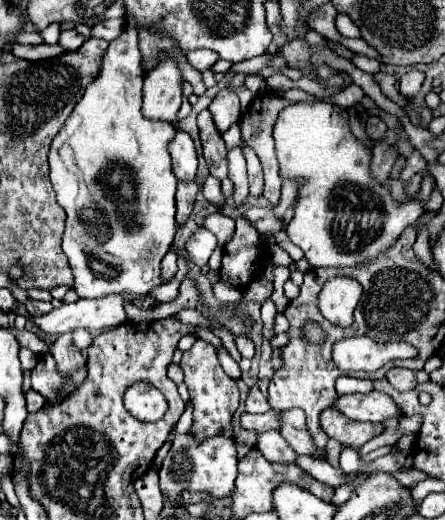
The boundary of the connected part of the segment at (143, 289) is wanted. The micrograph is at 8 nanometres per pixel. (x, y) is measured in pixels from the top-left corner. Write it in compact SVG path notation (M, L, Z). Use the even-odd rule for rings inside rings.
M132 17L127 21L127 34L121 34L109 44L99 76L89 84L71 116L65 120L61 132L51 142L49 168L57 202L67 214L63 252L73 270L73 290L79 298L119 294L127 302L137 302L161 284L159 264L171 248L177 230L177 180L171 172L171 156L167 148L177 130L169 122L153 122L141 114L143 72L139 68L141 52L137 46L137 25ZM115 164L127 166L133 172L137 208L131 226L119 218L113 200L97 200L107 188L103 184L103 172ZM87 208L105 210L109 226L97 226L97 234L91 234L83 220Z

